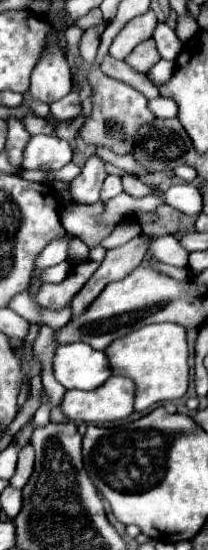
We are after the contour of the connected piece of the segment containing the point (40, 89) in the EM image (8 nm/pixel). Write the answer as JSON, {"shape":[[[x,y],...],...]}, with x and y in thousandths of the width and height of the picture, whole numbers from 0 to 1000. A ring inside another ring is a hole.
{"shape":[[[236,84],[149,135],[139,175],[159,182],[245,189],[245,185],[322,175],[351,160],[341,124],[332,124],[303,95],[274,87],[284,84]]]}

